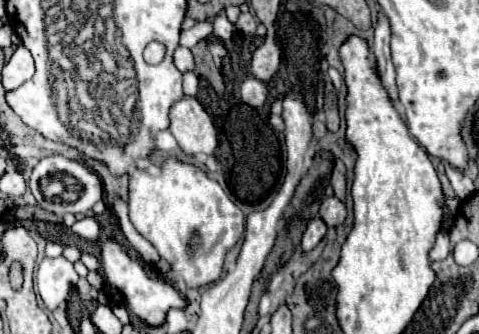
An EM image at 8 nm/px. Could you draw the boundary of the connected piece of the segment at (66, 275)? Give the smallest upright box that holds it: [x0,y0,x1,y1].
[37,257,77,309]

